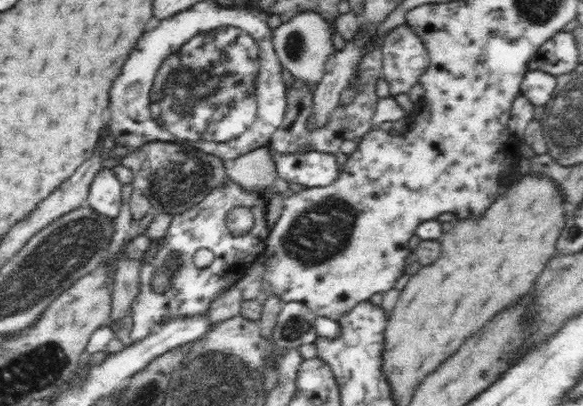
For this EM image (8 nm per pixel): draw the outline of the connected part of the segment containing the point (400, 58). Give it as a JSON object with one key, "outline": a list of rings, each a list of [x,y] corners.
{"outline":[[[403,23],[386,34],[380,49],[384,62],[383,79],[389,85],[390,97],[408,93],[418,84],[430,62],[423,43]]]}

